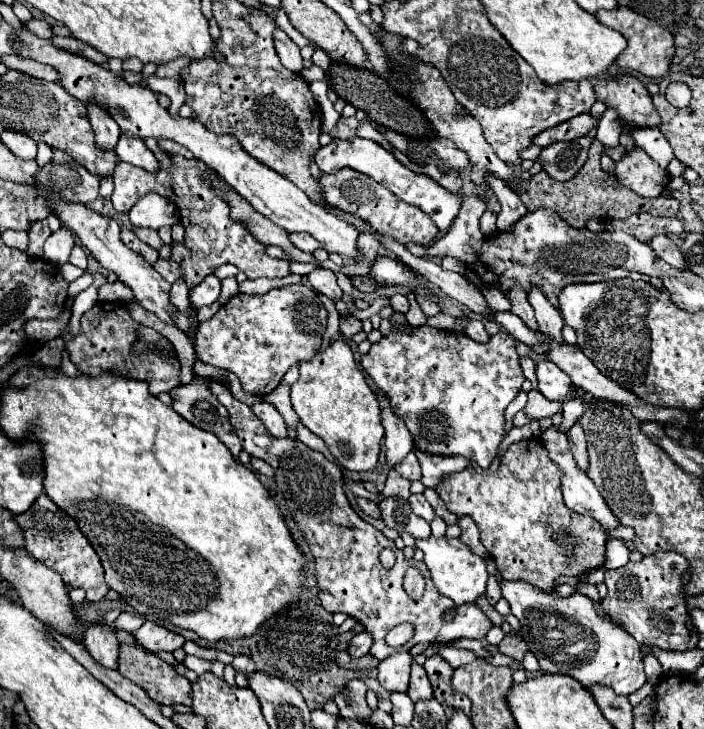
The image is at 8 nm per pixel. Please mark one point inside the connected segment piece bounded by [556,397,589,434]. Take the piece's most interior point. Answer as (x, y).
(572, 410)

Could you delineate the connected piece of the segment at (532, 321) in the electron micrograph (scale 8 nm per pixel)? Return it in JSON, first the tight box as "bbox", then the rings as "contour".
{"bbox":[510,286,538,330],"contour":[[[516,286],[512,292],[510,292],[510,304],[512,304],[512,312],[516,312],[522,320],[524,320],[524,324],[530,328],[530,330],[538,330],[538,324],[535,318],[534,312],[532,312],[532,308],[530,308],[530,304],[528,304],[528,298],[524,296],[524,292]]]}

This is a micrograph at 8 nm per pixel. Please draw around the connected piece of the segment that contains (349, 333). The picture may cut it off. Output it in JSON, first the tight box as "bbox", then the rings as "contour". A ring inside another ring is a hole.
{"bbox":[340,316,362,338],"contour":[[[340,316],[340,332],[346,336],[346,338],[352,338],[356,332],[362,330],[362,324],[360,320],[352,318],[352,316]]]}

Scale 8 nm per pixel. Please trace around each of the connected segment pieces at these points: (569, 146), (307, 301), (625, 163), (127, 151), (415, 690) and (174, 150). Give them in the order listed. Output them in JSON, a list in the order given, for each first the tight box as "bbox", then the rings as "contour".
[{"bbox":[538,136,592,182],"contour":[[[582,136],[572,142],[554,142],[546,148],[542,148],[538,162],[542,164],[542,170],[550,178],[554,178],[558,182],[570,180],[584,166],[590,142],[592,142],[590,136]]]},{"bbox":[194,284,326,396],"contour":[[[306,284],[274,288],[262,296],[236,294],[214,318],[198,326],[194,350],[198,360],[236,374],[246,392],[264,396],[280,384],[290,366],[316,356],[326,318],[322,300]]]},{"bbox":[616,146,668,198],"contour":[[[634,146],[632,152],[626,152],[616,164],[616,178],[620,184],[632,188],[640,196],[656,198],[662,194],[668,184],[668,174],[660,168],[642,148]]]},{"bbox":[116,132,160,172],"contour":[[[128,132],[120,134],[120,140],[116,144],[116,156],[118,156],[118,160],[130,162],[130,164],[140,166],[140,168],[144,168],[148,172],[160,168],[160,162],[146,148],[146,144],[138,136],[128,136]]]},{"bbox":[408,664,432,702],"contour":[[[412,664],[412,672],[410,672],[410,686],[408,686],[408,692],[412,702],[418,702],[418,700],[428,700],[432,698],[432,686],[430,686],[430,680],[426,676],[426,670],[420,666],[420,664]]]},{"bbox":[158,140,193,159],"contour":[[[160,140],[158,144],[160,148],[166,153],[178,154],[187,159],[191,159],[193,157],[193,154],[187,148],[184,148],[183,146],[176,144],[176,142],[172,140]]]}]

